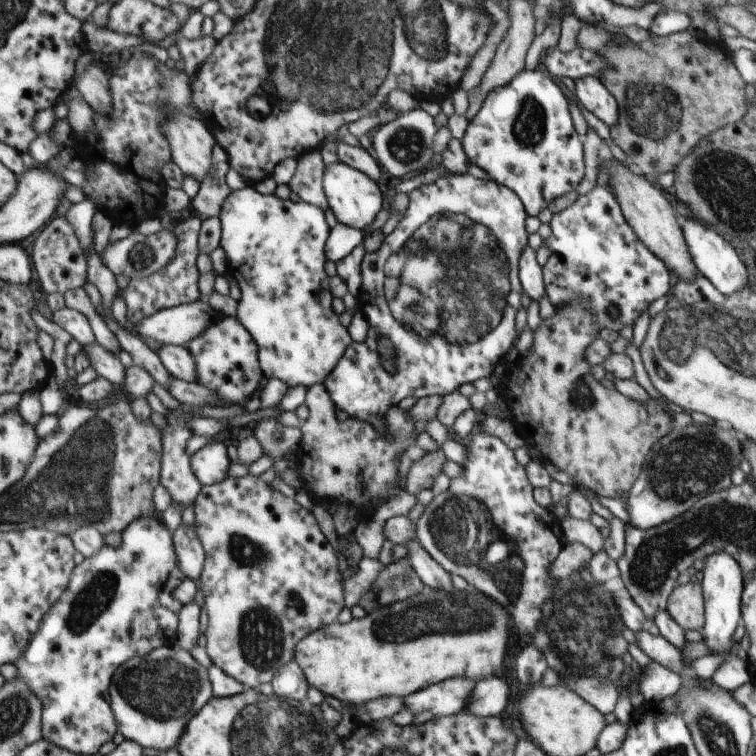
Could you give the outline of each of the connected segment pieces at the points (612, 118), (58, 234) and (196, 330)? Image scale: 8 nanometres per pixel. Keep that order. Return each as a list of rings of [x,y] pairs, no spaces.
[[[581,77],[568,82],[575,100],[583,104],[609,128],[618,124],[617,100],[608,91],[603,82],[595,77]]]
[[[67,217],[53,219],[36,238],[32,247],[32,263],[39,273],[43,289],[48,293],[65,294],[67,290],[83,288],[87,282],[86,250]]]
[[[199,300],[194,303],[163,309],[157,314],[146,318],[139,326],[135,325],[138,333],[150,340],[156,340],[165,345],[181,345],[188,347],[192,340],[205,334],[211,326],[211,314],[213,309],[209,300]]]

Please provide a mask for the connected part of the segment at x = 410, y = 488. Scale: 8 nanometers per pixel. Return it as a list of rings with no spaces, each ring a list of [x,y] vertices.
[[[439,449],[429,451],[420,460],[413,461],[404,477],[405,492],[415,495],[421,490],[429,490],[435,477],[442,473],[441,468],[445,461],[446,458]]]

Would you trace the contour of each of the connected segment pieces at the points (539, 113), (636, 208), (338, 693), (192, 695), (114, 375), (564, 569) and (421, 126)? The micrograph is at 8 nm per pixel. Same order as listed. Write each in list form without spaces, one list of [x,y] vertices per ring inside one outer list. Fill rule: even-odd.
[[[537,69],[519,72],[505,86],[494,88],[485,97],[477,114],[469,120],[458,140],[468,164],[478,166],[490,178],[514,191],[526,206],[528,216],[537,216],[554,198],[575,190],[584,175],[581,142],[573,130],[564,92]]]
[[[606,162],[604,165],[606,167],[611,165],[611,188],[614,190],[615,198],[618,198],[618,202],[622,205],[626,221],[634,229],[637,237],[647,247],[647,250],[651,251],[651,254],[658,255],[666,263],[666,266],[671,269],[671,274],[675,274],[676,280],[693,282],[693,278],[698,277],[698,270],[690,254],[687,254],[686,242],[683,242],[684,236],[681,236],[681,230],[677,226],[673,208],[661,194],[661,189],[657,190],[645,180],[643,175],[634,174],[629,167],[621,163]]]
[[[467,586],[466,590],[446,593],[426,587],[421,593],[377,607],[361,618],[347,623],[334,622],[309,633],[298,642],[293,660],[300,666],[308,686],[319,690],[324,697],[339,699],[349,706],[361,706],[379,697],[407,696],[445,681],[449,676],[467,676],[475,682],[481,681],[481,676],[493,674],[499,668],[507,630],[509,615],[506,610],[475,588]]]
[[[177,643],[163,645],[144,657],[133,657],[117,670],[110,688],[118,730],[125,739],[135,741],[143,748],[164,752],[176,748],[186,732],[189,721],[211,700],[211,687],[209,668],[201,666],[188,650]]]
[[[96,342],[82,349],[99,376],[107,378],[120,387],[124,384],[127,378],[127,369],[121,364],[117,355],[110,354]]]
[[[568,542],[562,553],[559,553],[557,558],[549,567],[550,575],[555,579],[565,579],[569,574],[578,572],[582,568],[587,568],[589,560],[594,554],[590,548],[587,548],[580,542]]]
[[[419,108],[398,114],[394,120],[379,125],[369,133],[371,148],[369,151],[378,162],[380,168],[394,176],[401,178],[411,172],[419,172],[431,160],[431,138],[435,134],[433,118]]]

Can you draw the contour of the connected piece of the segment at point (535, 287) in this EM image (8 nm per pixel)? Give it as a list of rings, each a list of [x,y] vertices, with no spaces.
[[[529,246],[523,249],[521,257],[519,257],[517,276],[522,291],[527,294],[531,301],[538,302],[545,292],[542,281],[542,268],[535,261],[534,250]]]

